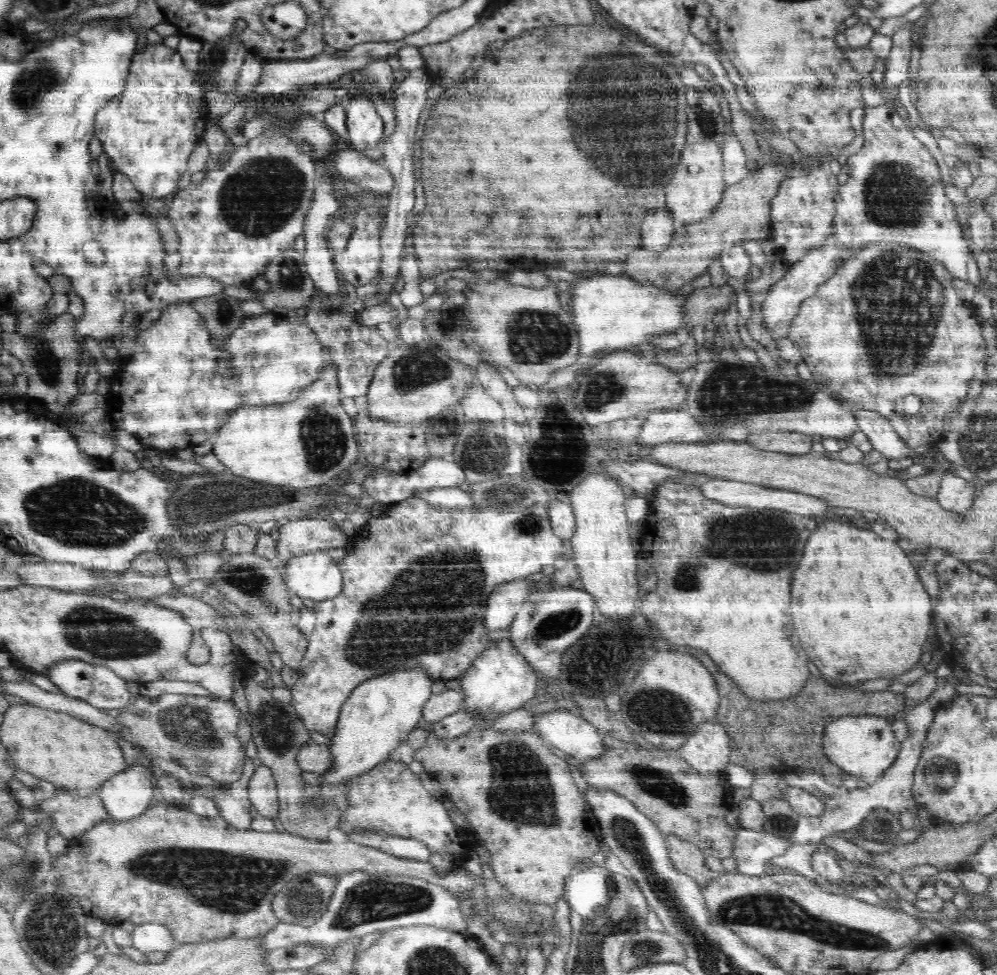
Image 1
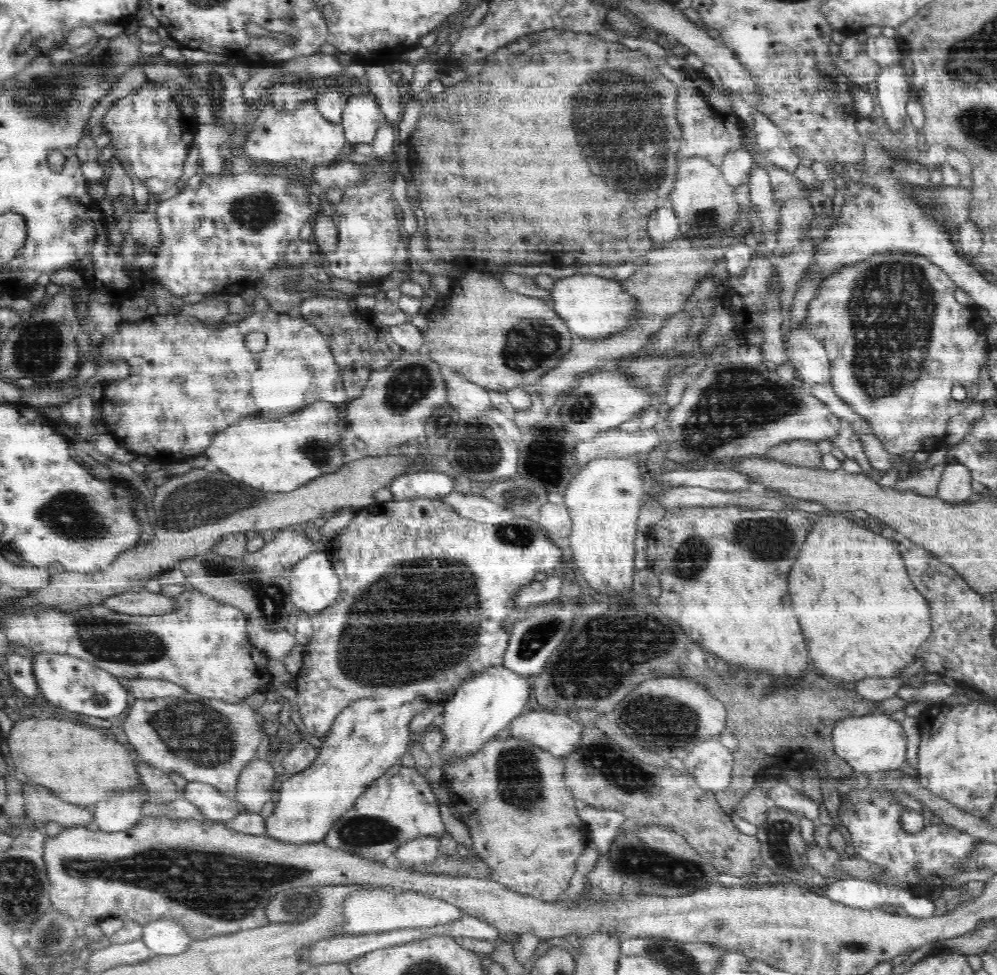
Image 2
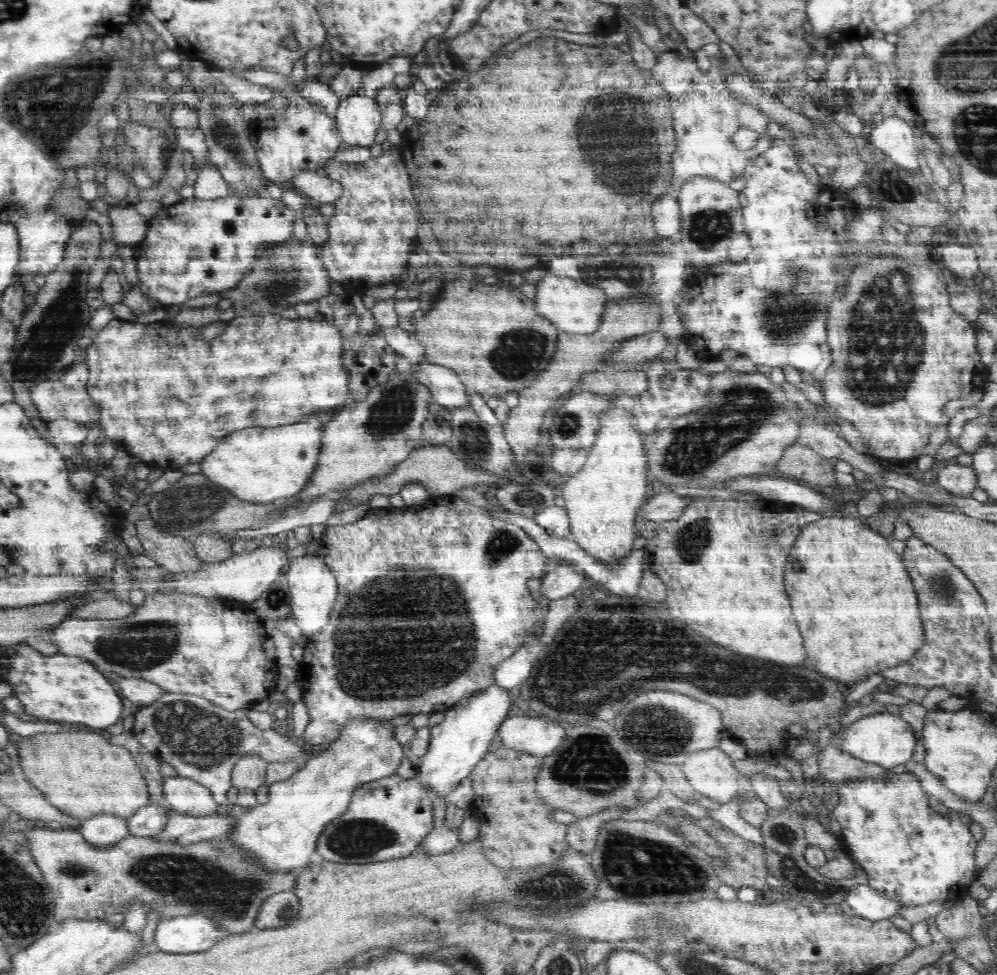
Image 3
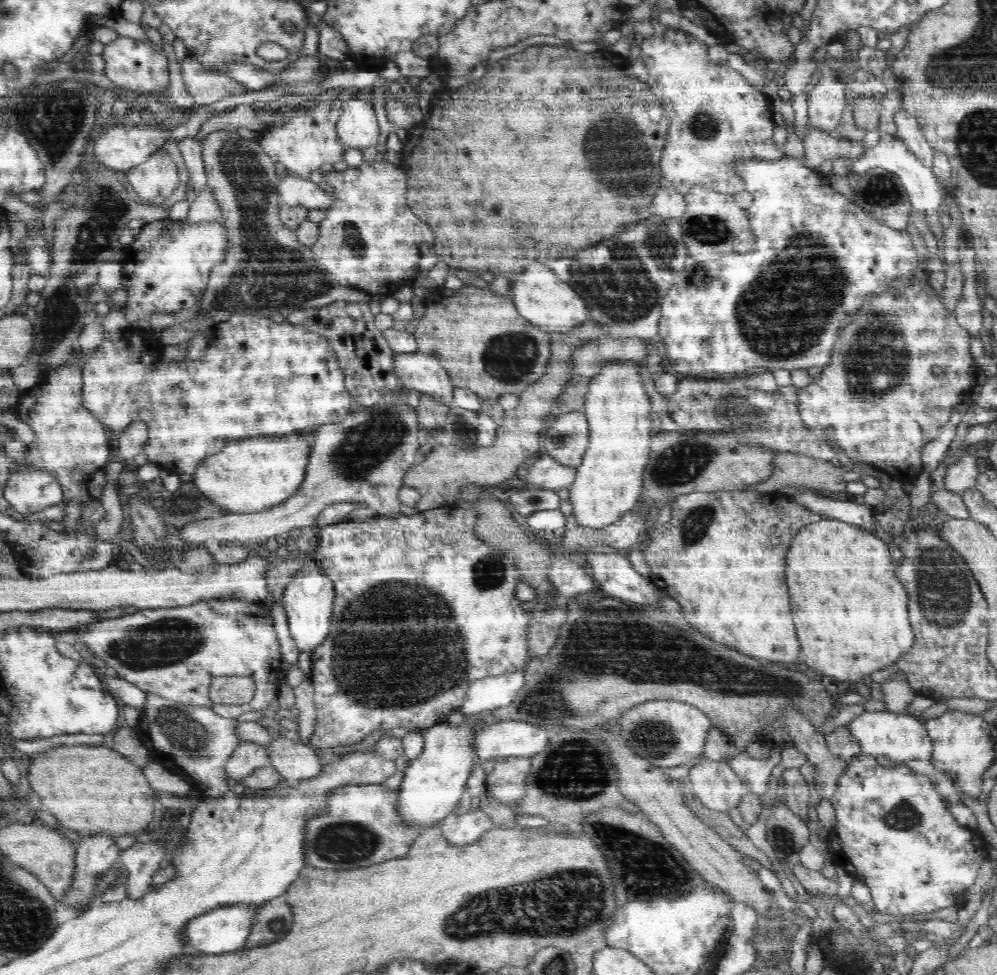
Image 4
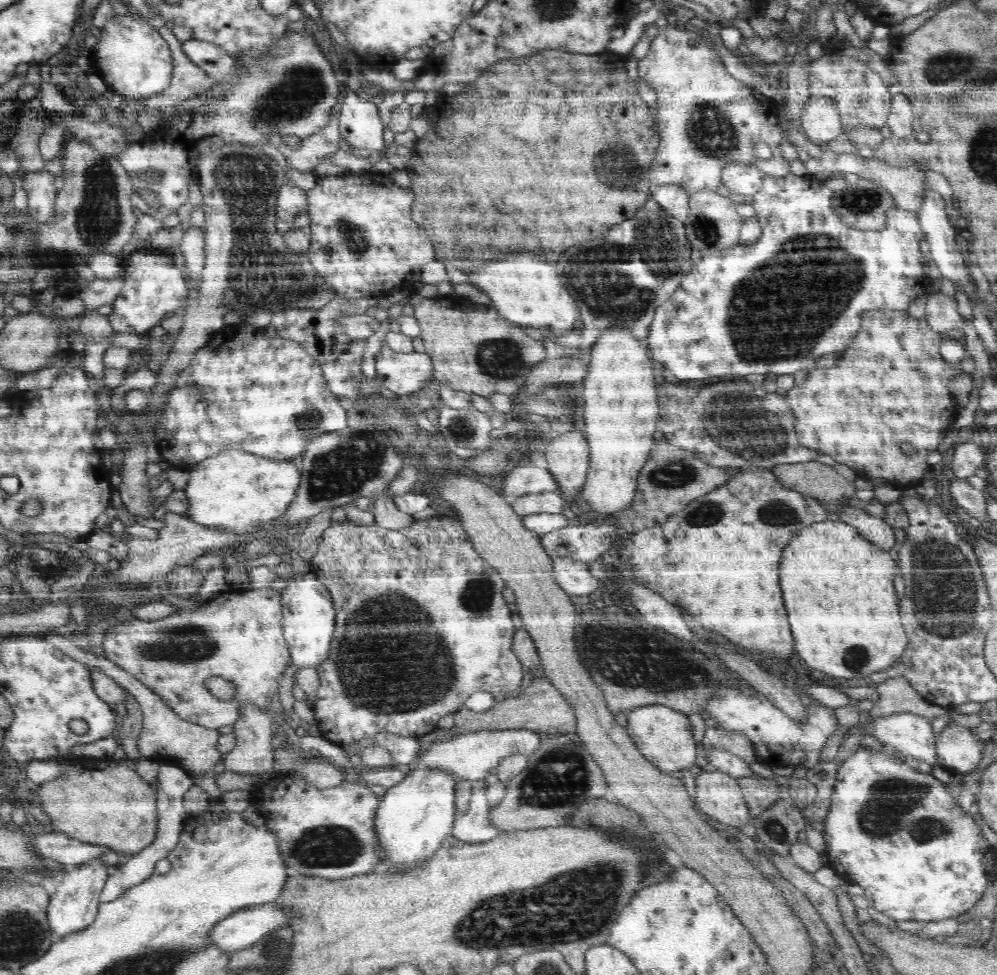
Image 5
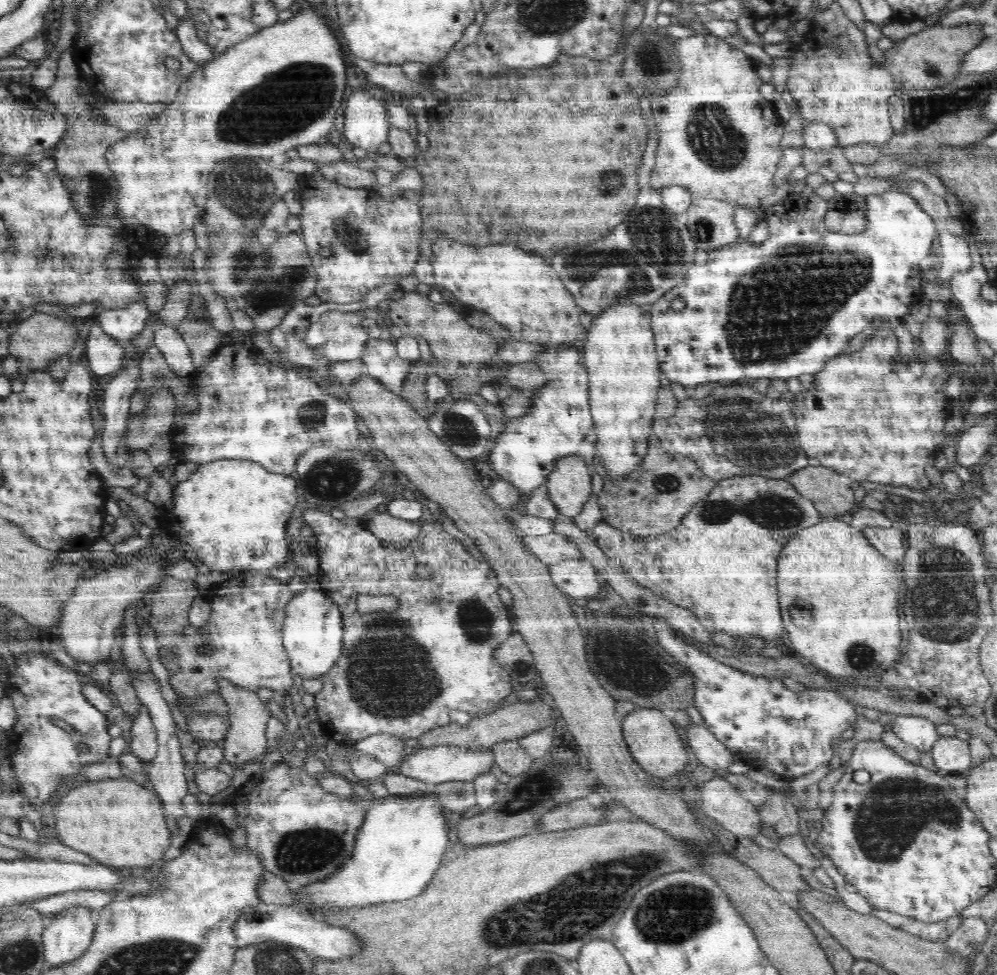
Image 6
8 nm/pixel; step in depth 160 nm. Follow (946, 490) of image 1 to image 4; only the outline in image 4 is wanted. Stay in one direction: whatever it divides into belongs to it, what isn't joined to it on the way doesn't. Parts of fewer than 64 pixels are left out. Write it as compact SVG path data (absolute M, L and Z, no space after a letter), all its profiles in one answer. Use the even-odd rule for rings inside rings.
M966 452L964 456L947 467L943 484L948 490L961 493L963 490L975 488L978 475L978 457Z

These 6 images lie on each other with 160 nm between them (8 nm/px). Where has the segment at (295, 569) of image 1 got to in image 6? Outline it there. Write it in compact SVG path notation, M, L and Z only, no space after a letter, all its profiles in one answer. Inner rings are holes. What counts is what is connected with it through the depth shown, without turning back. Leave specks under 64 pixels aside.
M306 589L295 594L286 604L283 624L283 645L290 660L291 669L303 679L316 678L330 672L330 668L342 656L342 613L338 605L322 589Z

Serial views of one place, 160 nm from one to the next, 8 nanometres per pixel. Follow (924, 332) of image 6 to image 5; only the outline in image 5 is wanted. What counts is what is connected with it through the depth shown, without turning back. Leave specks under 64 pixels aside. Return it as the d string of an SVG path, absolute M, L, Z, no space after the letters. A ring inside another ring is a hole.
M929 293L925 307L925 319L934 332L959 329L963 318L958 313L954 297Z

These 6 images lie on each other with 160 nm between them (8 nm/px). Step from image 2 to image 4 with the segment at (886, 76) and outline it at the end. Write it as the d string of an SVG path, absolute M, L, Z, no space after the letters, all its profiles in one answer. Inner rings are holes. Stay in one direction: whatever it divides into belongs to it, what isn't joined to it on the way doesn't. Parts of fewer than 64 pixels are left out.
M896 134L880 135L879 143L876 147L865 148L862 156L850 164L851 175L854 179L864 176L872 168L883 168L888 172L894 173L903 188L908 193L909 201L915 213L919 212L926 219L926 224L930 232L938 241L944 241L944 228L941 224L940 205L943 202L946 189L938 185L938 179L932 173L932 169L924 166L921 160L918 160L907 144Z

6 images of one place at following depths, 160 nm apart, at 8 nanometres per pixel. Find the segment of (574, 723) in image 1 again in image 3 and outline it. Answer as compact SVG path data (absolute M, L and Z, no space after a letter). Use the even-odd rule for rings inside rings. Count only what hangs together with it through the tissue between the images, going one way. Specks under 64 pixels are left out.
M510 716L502 722L497 736L506 749L544 757L562 746L567 729L568 724L550 722L546 718Z

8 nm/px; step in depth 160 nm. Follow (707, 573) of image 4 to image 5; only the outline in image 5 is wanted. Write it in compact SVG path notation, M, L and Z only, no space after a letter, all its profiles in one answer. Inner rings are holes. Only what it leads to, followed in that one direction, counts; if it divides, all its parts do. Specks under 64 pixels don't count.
M755 469L734 473L722 486L694 499L684 511L674 512L664 524L623 535L609 556L627 558L633 566L633 578L650 590L660 594L670 590L676 606L686 608L700 626L712 628L730 642L770 658L790 656L794 638L788 628L778 584L778 562L784 546L802 526L806 528L826 520L826 510L811 496L782 486L772 471Z

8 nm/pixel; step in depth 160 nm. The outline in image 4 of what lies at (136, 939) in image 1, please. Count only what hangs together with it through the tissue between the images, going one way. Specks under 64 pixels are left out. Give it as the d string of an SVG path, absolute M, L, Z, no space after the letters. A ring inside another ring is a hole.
M238 905L222 906L204 912L202 916L196 916L184 928L182 941L194 951L200 951L206 955L218 955L243 948L250 936L250 930L254 926L254 914L246 908Z

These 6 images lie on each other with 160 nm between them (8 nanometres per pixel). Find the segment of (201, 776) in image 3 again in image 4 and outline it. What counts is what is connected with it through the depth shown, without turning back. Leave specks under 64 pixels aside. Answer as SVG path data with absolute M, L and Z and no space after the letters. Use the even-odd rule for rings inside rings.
M148 693L146 704L140 711L137 733L142 743L148 748L153 762L159 763L164 769L183 779L191 786L191 790L197 791L197 794L203 799L217 798L229 791L226 764L236 748L245 743L238 739L235 732L236 726L239 724L237 719L226 719L217 716L212 709L179 704L154 693ZM282 738L282 740L274 740L264 748L272 767L290 786L322 775L323 765L320 764L316 749L310 744L305 745Z

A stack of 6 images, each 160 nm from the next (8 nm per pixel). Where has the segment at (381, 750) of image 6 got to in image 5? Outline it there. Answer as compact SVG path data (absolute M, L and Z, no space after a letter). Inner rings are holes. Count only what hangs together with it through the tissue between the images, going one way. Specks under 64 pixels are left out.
M380 733L374 736L375 745L386 749L392 757L393 766L410 768L420 755L421 747L416 737L404 737Z

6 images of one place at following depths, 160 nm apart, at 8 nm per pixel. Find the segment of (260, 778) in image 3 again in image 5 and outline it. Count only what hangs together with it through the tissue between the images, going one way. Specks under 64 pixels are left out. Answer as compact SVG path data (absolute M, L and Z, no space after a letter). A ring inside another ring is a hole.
M254 704L242 708L232 733L234 733L234 738L236 739L236 746L234 746L232 751L223 756L223 763L227 771L260 776L267 771L272 771L275 749L275 745L271 740L273 727L271 719L264 709Z

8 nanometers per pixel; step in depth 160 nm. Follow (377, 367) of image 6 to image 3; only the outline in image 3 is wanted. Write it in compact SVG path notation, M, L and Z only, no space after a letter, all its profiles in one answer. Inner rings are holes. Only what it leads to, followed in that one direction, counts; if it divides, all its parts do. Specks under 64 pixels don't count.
M425 360L420 362L420 366L414 370L414 373L415 379L422 386L430 388L434 403L450 406L450 408L464 406L462 410L468 408L466 388L460 384L461 380L458 380L458 376L452 369L432 365Z

